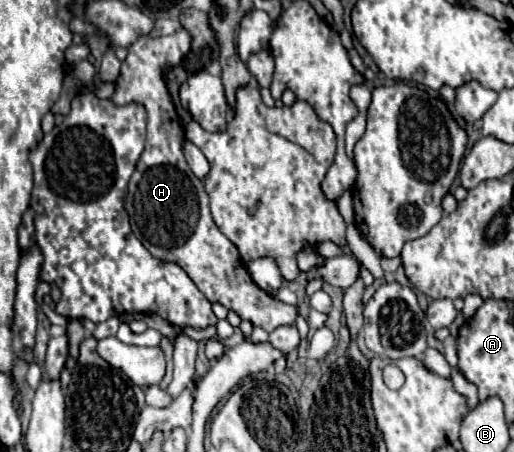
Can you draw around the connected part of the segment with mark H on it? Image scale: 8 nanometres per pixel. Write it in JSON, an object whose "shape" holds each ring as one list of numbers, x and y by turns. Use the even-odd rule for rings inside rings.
{"shape":[[179,29,167,37,143,35,129,47,129,55,121,65,111,101,119,107,139,103,147,111,147,141,141,153,141,163,147,165,147,171,135,170,131,176,127,192,130,198,124,197,125,210,131,216,130,225,135,237,153,257,177,263,211,303,217,301,227,309,237,311,241,319,249,319,253,325,265,327,265,331,271,333,281,325,293,325,297,307,277,301,253,283,239,249,213,223,205,187,193,175,183,155,185,127,171,101,165,73,183,61,191,43,193,37,187,29]]}

